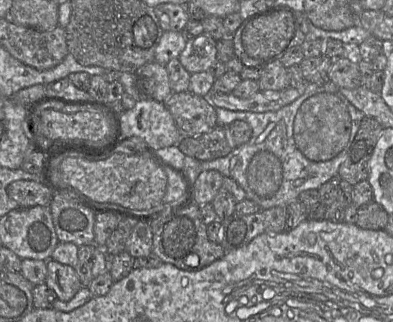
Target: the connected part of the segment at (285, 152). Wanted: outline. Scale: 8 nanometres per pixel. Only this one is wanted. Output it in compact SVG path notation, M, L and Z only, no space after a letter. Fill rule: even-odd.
M330 81L325 83L313 83L305 84L305 92L298 97L292 103L282 107L277 111L264 112L264 113L255 113L249 111L231 111L223 108L216 108L217 113L217 126L228 126L236 120L242 120L247 122L252 128L252 136L250 140L240 145L234 149L225 157L202 161L201 162L201 171L215 170L221 173L224 177L229 177L235 180L239 186L244 190L246 198L254 201L261 209L269 209L276 206L287 207L290 203L297 201L301 192L309 189L319 189L319 187L325 182L329 181L332 178L338 178L338 170L346 156L346 153L355 138L361 121L364 119L365 115L353 106L340 92L340 88L337 87Z

